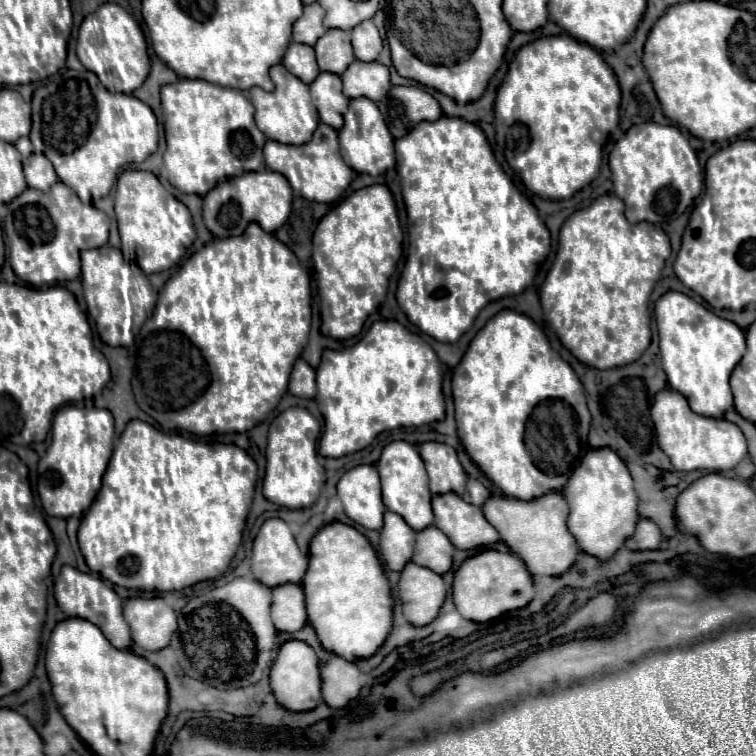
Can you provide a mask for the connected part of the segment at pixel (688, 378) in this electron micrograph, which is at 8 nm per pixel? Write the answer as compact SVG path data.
M666 292L654 306L656 314L656 326L658 326L658 336L660 336L660 358L662 358L662 368L668 376L668 386L674 388L676 392L682 392L686 396L690 408L698 412L700 416L710 416L710 418L722 418L728 410L734 408L732 402L732 390L730 390L730 374L734 366L742 360L746 352L746 340L744 332L730 320L718 318L714 312L706 310L702 304L692 300L690 296L682 292Z

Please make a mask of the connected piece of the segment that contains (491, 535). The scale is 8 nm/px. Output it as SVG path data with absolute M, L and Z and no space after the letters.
M448 492L432 498L434 526L442 528L458 550L474 550L500 540L496 528L484 518L482 508L464 502L458 494Z

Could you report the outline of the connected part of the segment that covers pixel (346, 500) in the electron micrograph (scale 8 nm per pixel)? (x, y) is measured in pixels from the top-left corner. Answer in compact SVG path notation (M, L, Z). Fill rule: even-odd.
M356 466L348 470L338 482L338 496L350 520L368 530L382 528L386 506L382 501L376 466Z

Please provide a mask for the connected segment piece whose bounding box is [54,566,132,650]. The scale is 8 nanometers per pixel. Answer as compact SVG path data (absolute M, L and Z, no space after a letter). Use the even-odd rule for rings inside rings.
M64 566L60 576L54 582L54 596L56 596L58 608L66 616L78 616L78 618L90 620L92 624L96 624L102 630L102 634L110 640L110 644L114 644L114 648L120 648L120 650L130 648L132 638L130 638L130 628L122 616L122 600L100 578L84 574L72 566Z

